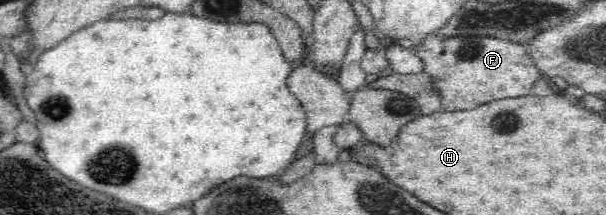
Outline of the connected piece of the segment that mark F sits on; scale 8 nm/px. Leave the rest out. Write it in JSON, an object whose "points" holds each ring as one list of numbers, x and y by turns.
{"points":[[430,33,417,38,411,47,432,75,432,83,442,91,444,110,466,110,480,103,514,98,532,93,533,84,542,76,528,47,490,36,456,36,448,38]]}

